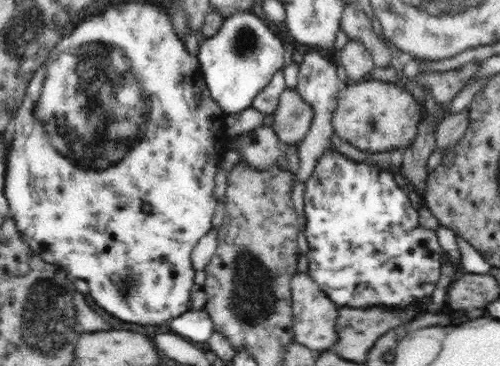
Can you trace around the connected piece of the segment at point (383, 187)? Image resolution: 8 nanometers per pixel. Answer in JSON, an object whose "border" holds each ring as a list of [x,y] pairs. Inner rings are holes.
{"border":[[[334,149],[327,150],[304,183],[303,201],[307,223],[302,242],[309,261],[308,274],[336,305],[406,307],[412,301],[432,301],[443,247],[435,230],[420,225],[417,208],[394,182],[391,171],[350,160]]]}

